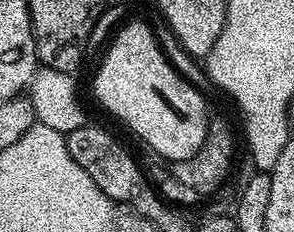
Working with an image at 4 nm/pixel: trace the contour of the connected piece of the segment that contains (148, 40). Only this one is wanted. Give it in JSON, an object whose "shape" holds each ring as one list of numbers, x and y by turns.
{"shape":[[127,23,116,33,115,40,108,45,107,52,104,53,103,60,99,63,99,72,95,75,95,95,99,98,100,105,103,106,109,114,116,115,137,138,144,139,161,158,165,159,164,161,185,161,187,158,193,157,193,155,201,149,201,145,205,141,209,112,207,113,207,103,203,100,203,97,205,97,204,92,199,90,198,87,195,87,194,84,187,82,186,79,176,71,175,67,170,63,165,53,159,47,156,32,152,30,151,27,147,28,143,23]]}

